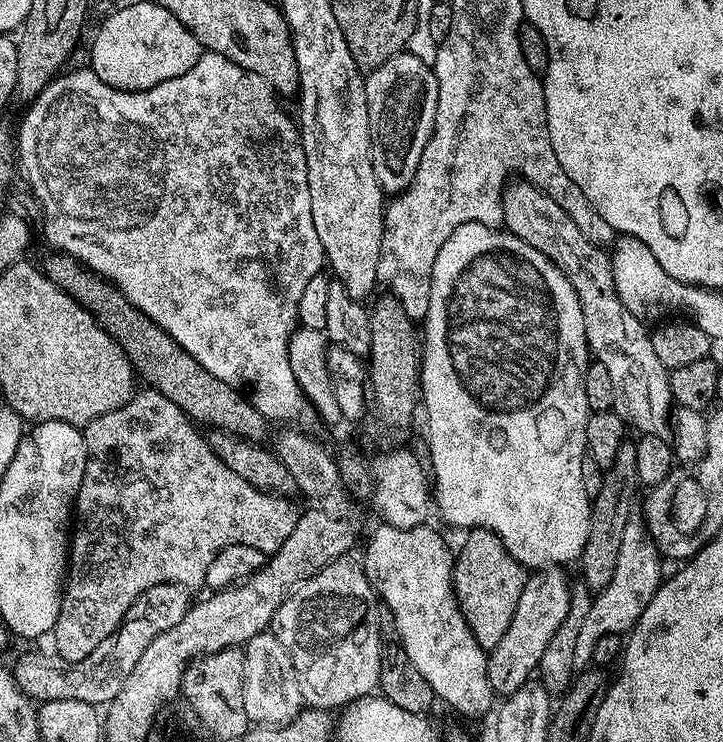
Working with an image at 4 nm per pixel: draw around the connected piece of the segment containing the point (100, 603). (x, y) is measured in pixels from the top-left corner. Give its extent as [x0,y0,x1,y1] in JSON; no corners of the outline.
[50,386,294,663]

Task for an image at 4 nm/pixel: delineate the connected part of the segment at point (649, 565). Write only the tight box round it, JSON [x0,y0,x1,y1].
[574,518,662,670]

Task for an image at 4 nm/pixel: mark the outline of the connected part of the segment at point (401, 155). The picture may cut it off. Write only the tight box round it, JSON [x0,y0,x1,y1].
[364,50,438,194]

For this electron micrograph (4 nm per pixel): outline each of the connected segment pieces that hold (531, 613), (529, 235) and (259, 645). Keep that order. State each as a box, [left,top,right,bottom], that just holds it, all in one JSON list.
[[488,566,573,697],[502,183,674,437],[242,630,305,726]]

